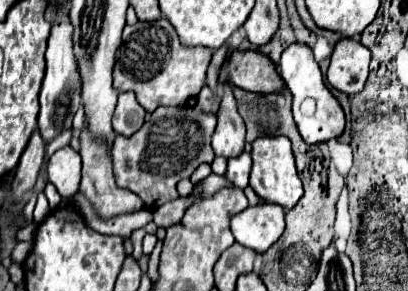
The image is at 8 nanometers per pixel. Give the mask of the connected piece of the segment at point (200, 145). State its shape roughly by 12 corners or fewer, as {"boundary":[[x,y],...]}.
{"boundary":[[157,107],[111,151],[151,211],[213,161],[215,115]]}

